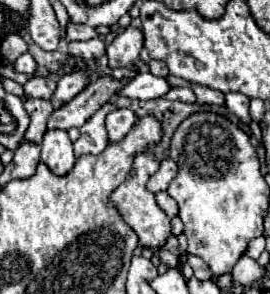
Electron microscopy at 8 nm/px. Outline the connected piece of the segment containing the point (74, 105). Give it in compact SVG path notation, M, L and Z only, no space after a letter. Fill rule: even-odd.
M97 77L79 93L79 97L73 97L63 107L55 109L49 117L47 127L49 129L69 129L69 127L81 127L101 105L111 101L119 89L123 89L127 81L115 81L113 77Z

